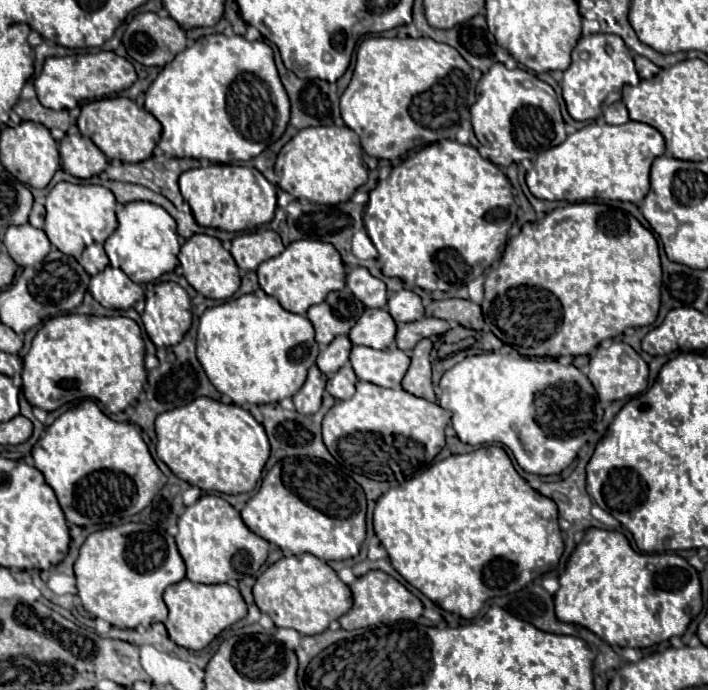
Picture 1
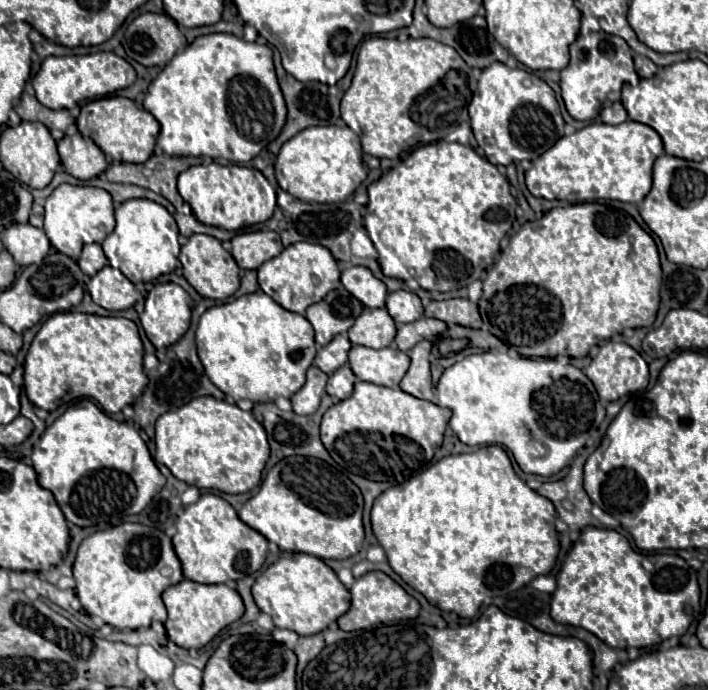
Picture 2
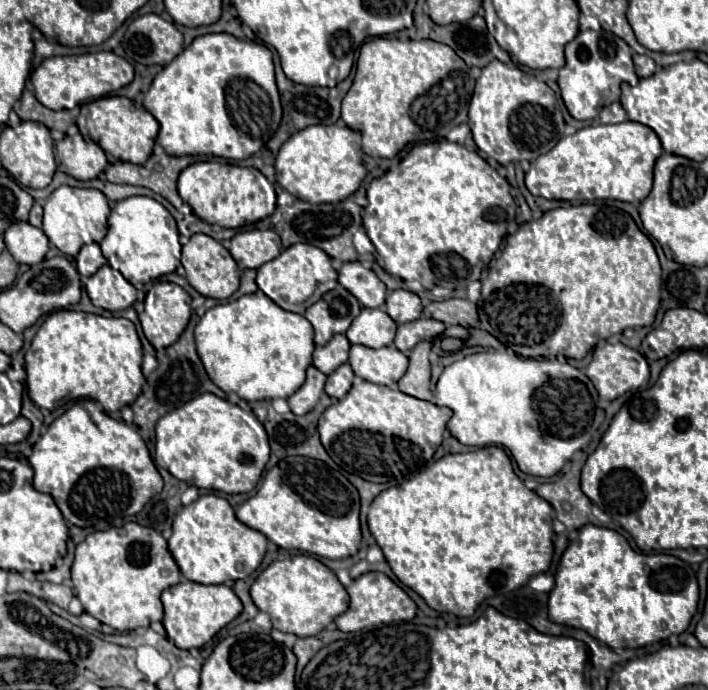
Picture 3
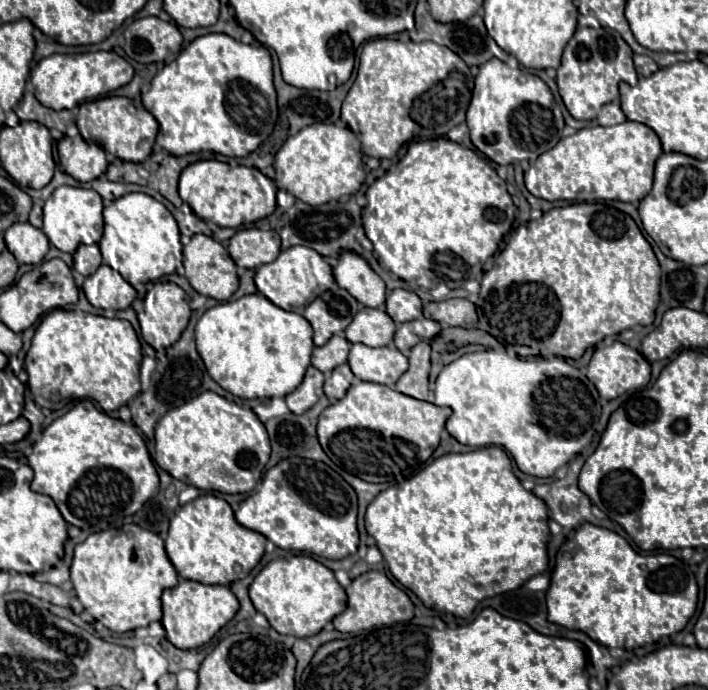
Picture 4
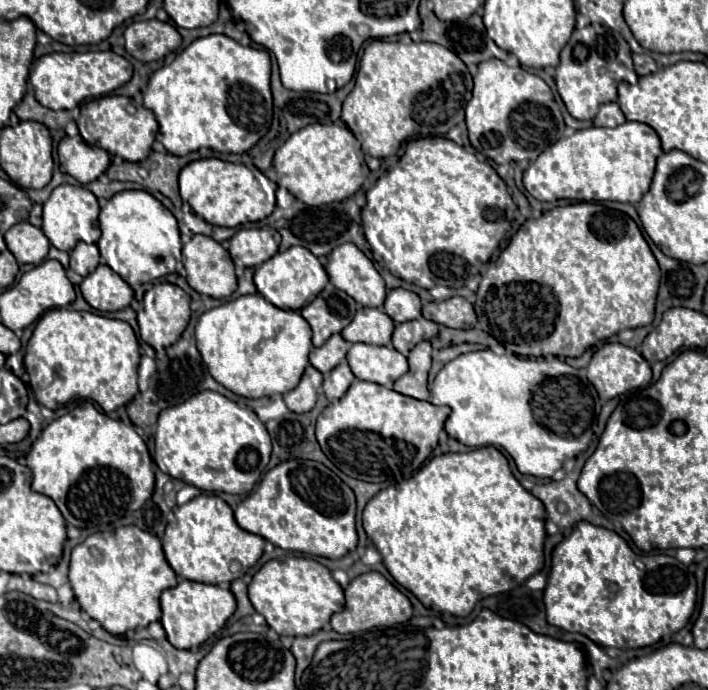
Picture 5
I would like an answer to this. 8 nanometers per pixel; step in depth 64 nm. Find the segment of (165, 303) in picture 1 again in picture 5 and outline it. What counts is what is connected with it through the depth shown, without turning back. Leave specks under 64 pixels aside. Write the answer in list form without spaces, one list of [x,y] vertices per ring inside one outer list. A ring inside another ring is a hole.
[[[158,282],[144,296],[144,308],[138,314],[140,336],[146,344],[150,344],[156,350],[158,356],[164,356],[166,348],[172,346],[184,332],[188,320],[190,320],[190,296],[182,288],[178,288],[170,282]]]

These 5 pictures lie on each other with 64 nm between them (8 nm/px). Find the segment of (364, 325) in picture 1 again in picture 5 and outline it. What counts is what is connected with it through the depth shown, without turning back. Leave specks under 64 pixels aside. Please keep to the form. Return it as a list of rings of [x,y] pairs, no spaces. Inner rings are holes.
[[[358,308],[354,320],[342,330],[342,338],[348,342],[366,342],[386,346],[390,344],[394,322],[380,308]]]

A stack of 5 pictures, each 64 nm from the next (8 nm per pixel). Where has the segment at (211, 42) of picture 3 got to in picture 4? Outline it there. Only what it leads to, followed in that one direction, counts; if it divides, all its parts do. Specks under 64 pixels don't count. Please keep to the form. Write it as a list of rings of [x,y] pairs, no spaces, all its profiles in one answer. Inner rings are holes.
[[[206,34],[196,38],[180,56],[164,66],[150,84],[150,90],[142,98],[144,108],[154,114],[160,124],[156,142],[174,156],[192,152],[218,152],[232,158],[248,156],[264,142],[278,118],[276,90],[272,84],[272,58],[264,46],[242,44],[228,34]]]

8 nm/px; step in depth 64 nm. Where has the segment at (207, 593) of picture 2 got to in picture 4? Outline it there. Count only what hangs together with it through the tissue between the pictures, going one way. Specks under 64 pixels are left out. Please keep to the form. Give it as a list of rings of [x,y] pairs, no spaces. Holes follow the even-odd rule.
[[[180,580],[178,586],[164,590],[162,594],[162,626],[166,628],[168,640],[182,650],[198,648],[206,644],[228,620],[238,612],[238,600],[226,586],[208,586],[192,580]]]

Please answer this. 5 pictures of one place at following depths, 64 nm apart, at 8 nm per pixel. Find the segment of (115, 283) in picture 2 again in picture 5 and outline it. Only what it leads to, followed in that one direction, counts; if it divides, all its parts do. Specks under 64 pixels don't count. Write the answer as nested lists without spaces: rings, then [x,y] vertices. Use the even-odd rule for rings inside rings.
[[[100,264],[92,274],[88,274],[82,280],[80,292],[84,300],[94,310],[100,310],[100,312],[122,310],[134,298],[134,290],[106,264]]]

